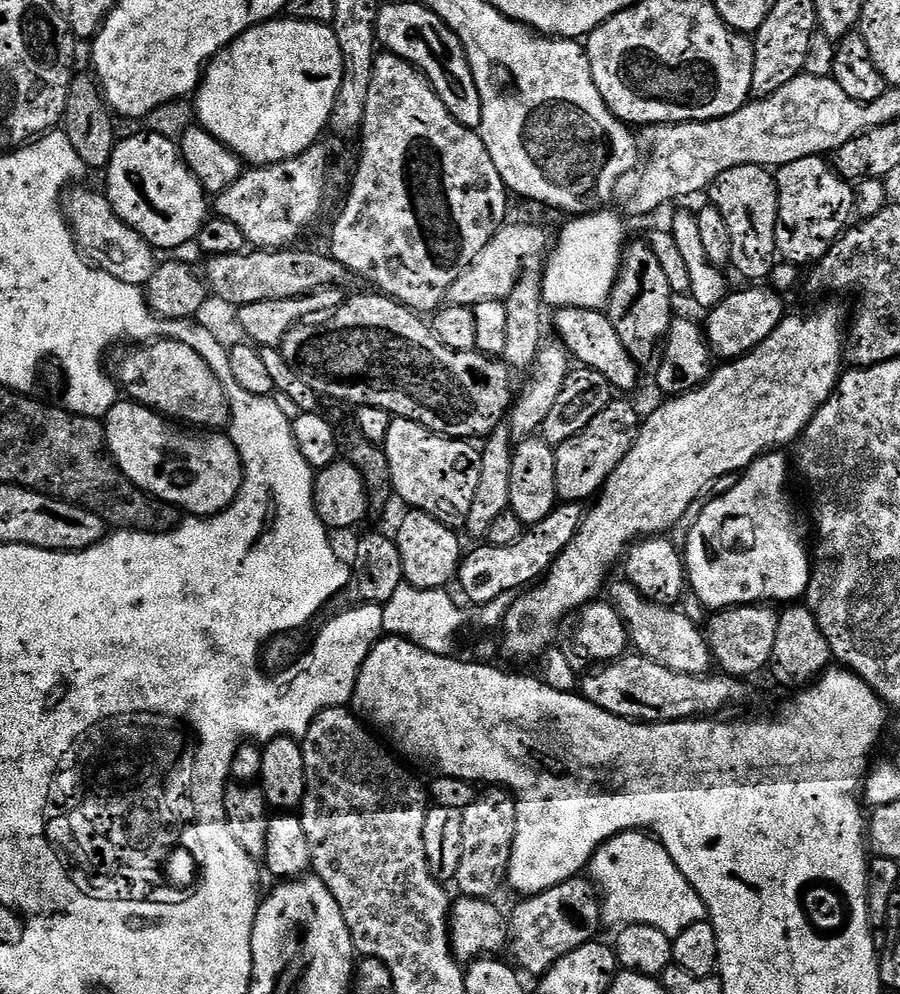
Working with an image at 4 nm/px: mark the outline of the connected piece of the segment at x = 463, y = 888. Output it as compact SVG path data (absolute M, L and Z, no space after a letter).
M492 786L489 792L481 791L477 795L474 802L470 802L470 806L466 806L462 809L464 817L462 818L462 858L458 862L458 870L456 871L456 878L454 881L455 887L460 887L458 890L460 896L469 896L475 900L487 900L489 898L495 897L495 892L505 887L506 884L506 873L508 870L508 856L512 852L512 843L514 842L514 830L516 829L516 797L512 795L511 792L505 790L500 786Z

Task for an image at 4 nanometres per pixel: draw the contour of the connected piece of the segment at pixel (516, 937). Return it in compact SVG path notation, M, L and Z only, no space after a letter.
M566 879L550 890L521 899L512 916L510 912L506 927L510 952L512 948L511 959L521 969L524 967L533 978L549 972L554 962L570 954L570 950L578 950L597 939L596 931L602 928L598 892L587 879L580 879Z

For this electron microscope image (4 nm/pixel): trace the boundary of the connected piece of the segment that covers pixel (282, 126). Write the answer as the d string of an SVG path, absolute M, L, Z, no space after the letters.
M277 18L267 20L265 24L254 26L246 30L238 37L234 43L229 44L220 55L213 58L211 64L207 65L203 73L199 88L194 93L194 116L198 121L199 127L205 128L214 138L218 138L230 150L234 150L241 160L252 166L265 166L277 164L283 160L294 158L302 154L307 148L321 139L320 135L324 132L324 127L329 127L332 119L332 111L338 98L338 90L342 86L342 74L344 73L344 59L342 50L338 46L338 38L334 30L327 24L315 24L314 22L302 22L291 18Z

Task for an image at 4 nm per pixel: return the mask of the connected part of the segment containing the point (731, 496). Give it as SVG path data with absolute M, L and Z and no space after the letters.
M776 450L759 456L749 468L744 469L733 488L716 496L700 512L696 525L688 532L688 545L683 545L682 555L686 580L696 591L696 596L712 610L739 608L741 604L763 605L774 600L796 602L808 591L812 577L810 548L804 545L800 533L800 520L796 508L784 487L788 484L788 464Z

